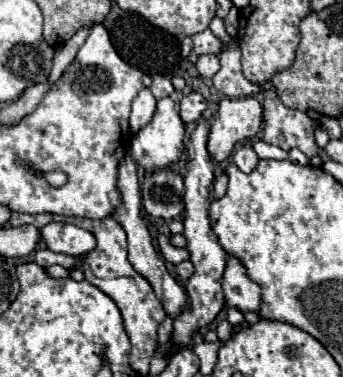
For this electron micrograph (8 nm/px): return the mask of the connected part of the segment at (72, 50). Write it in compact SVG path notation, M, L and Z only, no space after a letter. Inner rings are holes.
M81 28L81 30L79 30L71 40L67 40L63 46L59 46L59 48L57 48L49 82L55 82L55 80L57 80L57 78L67 70L67 66L73 62L75 54L77 54L77 50L79 50L79 48L81 48L81 44L85 42L87 34L89 34L89 28Z

